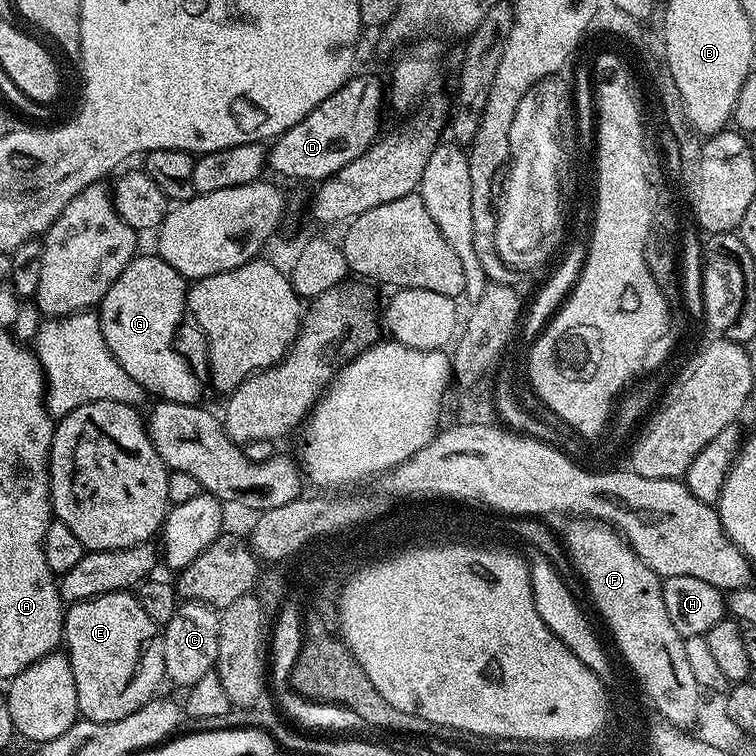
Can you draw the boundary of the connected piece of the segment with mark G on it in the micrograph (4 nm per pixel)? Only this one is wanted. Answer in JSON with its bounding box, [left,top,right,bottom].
[98,254,201,404]

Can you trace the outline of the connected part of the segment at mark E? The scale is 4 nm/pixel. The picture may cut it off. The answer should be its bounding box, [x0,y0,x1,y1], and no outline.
[63,591,165,722]

